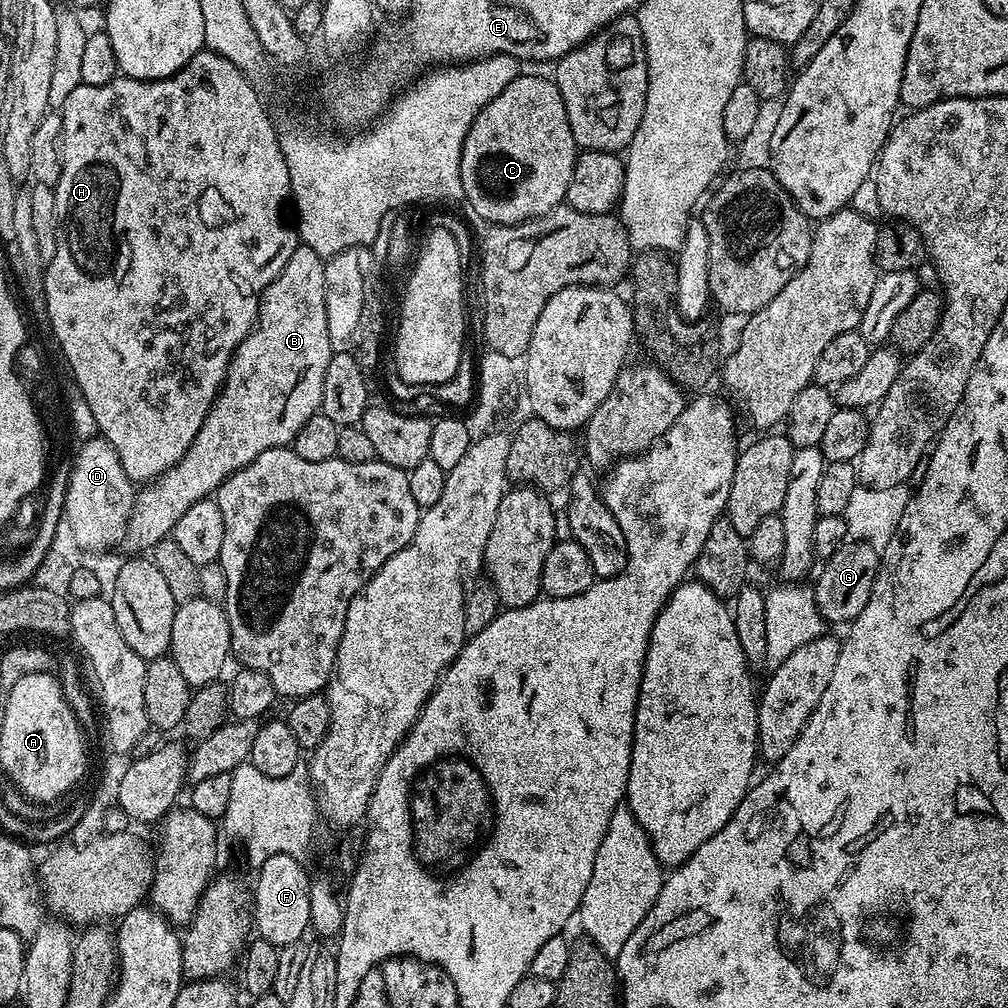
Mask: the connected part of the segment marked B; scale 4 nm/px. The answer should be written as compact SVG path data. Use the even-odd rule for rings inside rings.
M297 246L294 254L290 254L290 262L282 266L278 278L264 288L256 326L237 346L228 364L228 376L212 409L206 414L206 422L202 422L202 430L198 430L194 442L190 442L190 450L186 450L186 454L170 470L163 472L159 480L143 485L135 493L126 533L126 544L130 547L148 550L165 539L178 518L182 518L182 514L186 514L194 502L209 499L222 486L222 482L226 482L226 478L242 470L242 466L254 462L258 454L291 445L298 430L302 430L308 419L320 411L322 382L326 382L326 366L330 366L333 354L330 334L326 331L324 261L325 257L319 256L314 250Z

